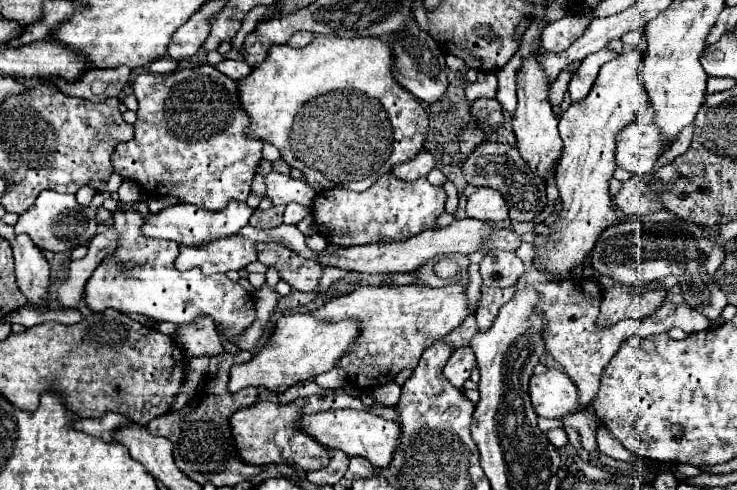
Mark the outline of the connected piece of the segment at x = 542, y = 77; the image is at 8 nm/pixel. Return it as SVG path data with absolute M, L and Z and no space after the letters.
M536 49L530 57L522 59L520 69L516 71L516 93L518 93L518 107L512 115L512 129L516 135L516 149L520 151L520 155L524 157L524 161L528 163L530 169L534 169L534 173L540 173L542 181L548 181L554 163L560 157L560 149L564 147L564 143L560 141L558 135L558 119L552 113L552 105L548 101L548 77L540 65L540 49Z

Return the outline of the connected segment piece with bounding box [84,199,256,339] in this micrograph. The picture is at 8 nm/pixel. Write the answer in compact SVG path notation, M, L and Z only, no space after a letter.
M106 199L104 207L114 215L114 229L120 233L120 243L86 283L84 301L90 311L102 313L106 309L116 309L120 313L140 313L154 321L172 321L176 325L186 325L200 315L210 315L224 327L228 339L244 333L254 323L254 297L238 283L230 281L226 275L204 277L200 269L178 271L174 267L178 255L178 245L174 241L144 237L144 219L134 209L118 209L118 203L112 199Z

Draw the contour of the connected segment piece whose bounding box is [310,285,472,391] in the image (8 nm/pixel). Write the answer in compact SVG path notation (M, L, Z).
M390 285L390 287L360 287L348 295L334 297L320 309L310 311L312 317L320 323L336 323L344 319L356 319L360 321L360 337L356 337L356 345L352 345L352 353L346 353L346 357L340 357L336 361L336 367L342 367L348 375L348 385L356 385L360 391L370 391L382 385L388 385L394 381L394 377L402 369L414 369L418 365L420 355L424 349L434 345L436 341L444 339L446 333L456 329L468 315L468 301L466 291L462 285L448 285L448 287L422 287L422 285Z

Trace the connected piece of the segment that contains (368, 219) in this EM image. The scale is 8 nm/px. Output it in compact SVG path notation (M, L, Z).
M392 173L382 175L370 189L356 193L348 189L324 189L318 191L312 205L312 215L318 227L318 233L326 237L328 243L338 247L352 247L352 245L366 245L374 241L406 241L408 237L414 237L416 233L424 229L434 229L436 219L444 213L446 203L446 191L442 187L434 187L426 177L420 177L416 181L402 181L394 177Z

